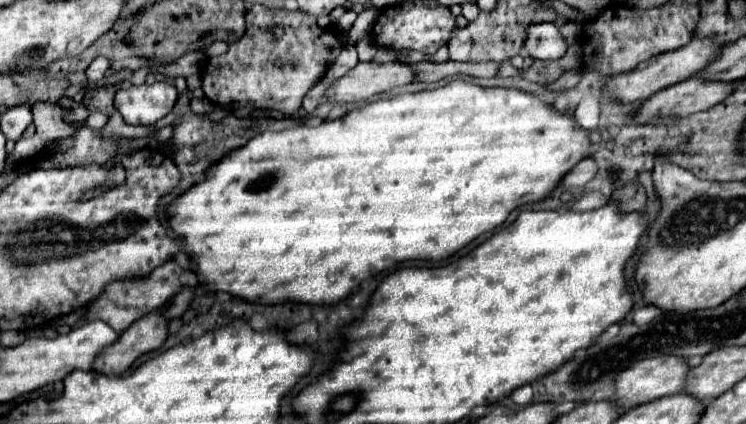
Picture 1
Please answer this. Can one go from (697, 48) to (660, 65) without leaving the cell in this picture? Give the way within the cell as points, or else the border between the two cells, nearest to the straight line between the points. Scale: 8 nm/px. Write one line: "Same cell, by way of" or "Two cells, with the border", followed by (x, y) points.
Same cell, by way of (677, 56)

